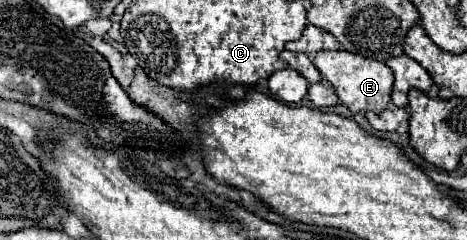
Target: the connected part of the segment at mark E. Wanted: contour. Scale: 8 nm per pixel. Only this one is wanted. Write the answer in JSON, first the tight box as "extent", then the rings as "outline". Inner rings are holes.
{"extent":[312,50,394,114],"outline":[[[344,50],[318,52],[312,62],[320,70],[320,74],[334,86],[336,96],[352,114],[364,108],[370,112],[382,112],[390,106],[390,92],[392,92],[394,76],[386,64],[372,58],[364,58],[354,52],[344,52]]]}

